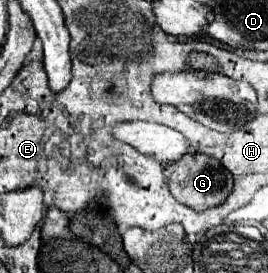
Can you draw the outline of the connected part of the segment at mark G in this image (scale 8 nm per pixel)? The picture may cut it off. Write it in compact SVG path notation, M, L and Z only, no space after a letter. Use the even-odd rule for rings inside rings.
M184 154L178 162L170 162L166 166L166 184L170 194L180 202L194 210L206 210L222 204L232 192L232 174L212 156L206 154Z

